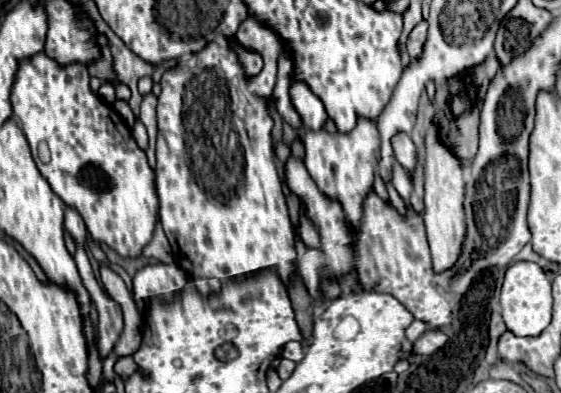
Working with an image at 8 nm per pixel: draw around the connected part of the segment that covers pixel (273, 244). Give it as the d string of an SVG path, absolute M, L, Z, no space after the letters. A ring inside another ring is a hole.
M252 17L241 23L236 36L239 43L258 51L263 56L265 68L257 78L251 80L245 78L237 54L225 42L209 42L201 52L182 56L176 66L167 70L161 78L163 92L159 96L157 106L159 134L157 134L157 168L155 168L161 224L173 248L175 262L191 278L225 280L273 268L283 280L283 284L289 286L289 280L295 274L295 236L289 222L281 180L277 176L273 162L273 144L271 144L273 120L267 114L267 100L271 98L275 86L278 58L283 50L283 42L277 38L277 34L271 32L271 29L260 26Z

